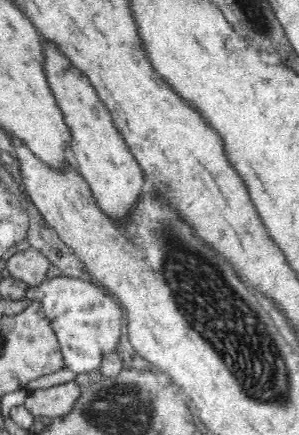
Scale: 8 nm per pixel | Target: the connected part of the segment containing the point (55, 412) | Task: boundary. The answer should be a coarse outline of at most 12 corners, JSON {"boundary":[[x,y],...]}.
{"boundary":[[73,380],[28,394],[36,417],[60,417],[81,393]]}

